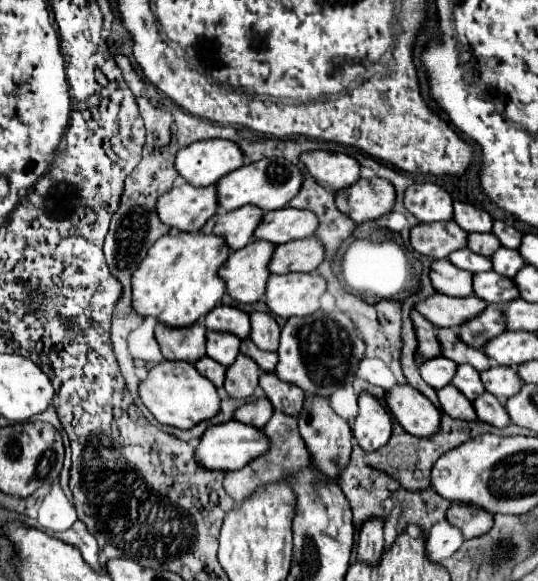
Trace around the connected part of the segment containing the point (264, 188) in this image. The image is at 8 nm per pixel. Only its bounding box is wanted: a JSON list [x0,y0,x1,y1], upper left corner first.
[217,157,303,211]

